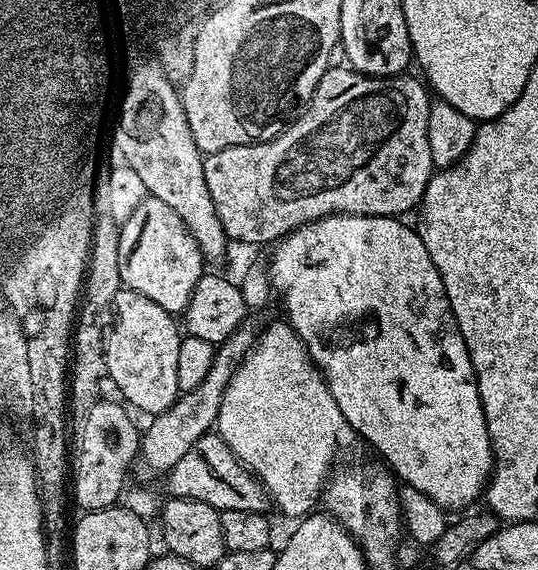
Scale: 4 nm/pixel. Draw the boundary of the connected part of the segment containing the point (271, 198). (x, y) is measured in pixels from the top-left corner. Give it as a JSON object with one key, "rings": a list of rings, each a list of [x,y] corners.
{"rings":[[[330,66],[323,74],[319,86],[315,90],[312,102],[305,107],[299,119],[294,120],[284,132],[275,138],[261,140],[258,144],[240,144],[231,146],[227,150],[210,152],[204,157],[207,187],[214,199],[218,219],[223,224],[223,230],[228,239],[239,239],[242,242],[251,242],[260,246],[272,245],[274,242],[294,232],[299,226],[310,224],[312,220],[322,220],[325,216],[338,216],[340,212],[352,212],[357,216],[396,216],[404,217],[404,212],[409,212],[420,205],[423,194],[427,190],[427,182],[435,171],[431,162],[431,142],[427,142],[427,122],[429,118],[429,105],[431,92],[420,79],[409,76],[410,74],[370,74],[356,72],[352,66],[337,68]]]}

